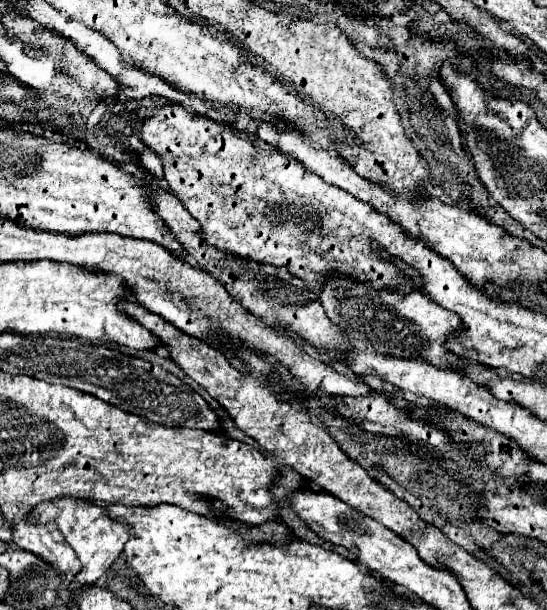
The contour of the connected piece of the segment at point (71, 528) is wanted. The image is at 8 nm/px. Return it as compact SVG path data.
M56 497L44 501L34 507L30 517L36 517L40 523L56 521L66 543L76 551L82 563L82 571L76 575L74 583L70 585L70 591L76 591L84 583L88 585L96 583L110 569L114 559L122 553L124 543L128 541L128 533L130 533L130 525L110 519L104 507L98 507L96 503L86 501L86 499L74 499L74 497Z

